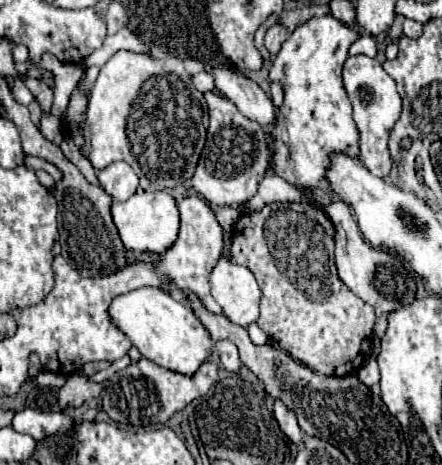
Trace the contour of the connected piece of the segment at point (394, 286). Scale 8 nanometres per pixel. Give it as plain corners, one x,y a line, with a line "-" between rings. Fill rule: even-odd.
334,201
328,207
318,205
324,213
328,213
330,221
336,227
336,267
338,267
338,275
342,279
342,283
356,293
360,299
364,299
366,303
370,303
376,309
376,325
374,325
374,333
378,337
382,337
386,333
386,317
388,313
392,313
394,309
400,309
402,305
410,305
416,299
416,281
414,277
406,271
406,267
402,265
402,261
386,251
378,251
374,247
370,247
364,237
362,231
350,211
350,207
344,201

